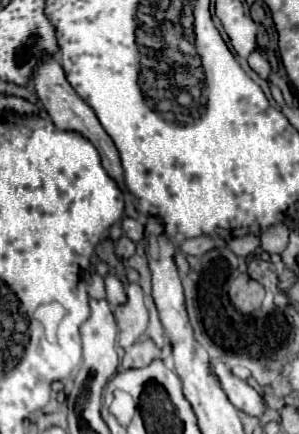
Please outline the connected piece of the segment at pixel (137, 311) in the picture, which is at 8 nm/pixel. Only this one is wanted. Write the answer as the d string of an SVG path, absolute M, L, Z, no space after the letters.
M129 283L125 287L127 301L115 307L115 321L119 327L119 345L129 349L147 329L149 313L143 303L143 291L137 283Z

